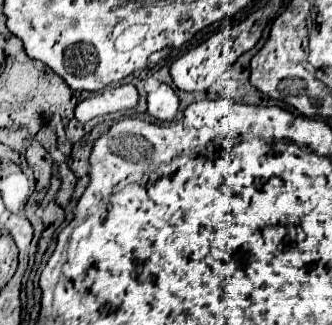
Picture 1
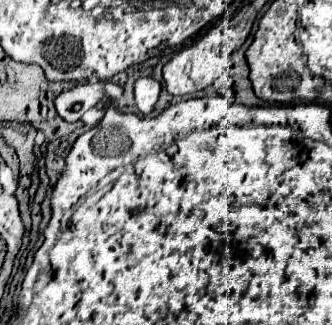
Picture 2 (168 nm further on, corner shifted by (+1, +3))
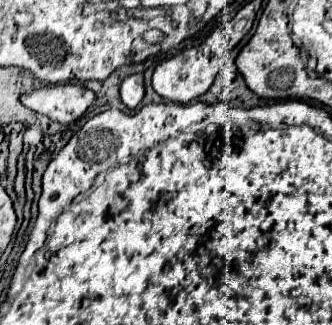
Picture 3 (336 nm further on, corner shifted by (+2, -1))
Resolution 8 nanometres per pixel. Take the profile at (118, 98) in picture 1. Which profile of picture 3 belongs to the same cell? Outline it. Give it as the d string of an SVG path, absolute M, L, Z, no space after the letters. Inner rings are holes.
M68 82L40 88L30 96L22 96L22 102L54 122L72 124L96 102L96 94L78 83Z

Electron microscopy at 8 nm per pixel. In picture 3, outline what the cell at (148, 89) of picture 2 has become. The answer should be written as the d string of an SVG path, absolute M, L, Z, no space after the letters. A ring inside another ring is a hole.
M134 74L134 76L128 76L122 80L120 98L128 108L136 108L142 102L144 92L146 90L144 90L144 76L142 74Z

